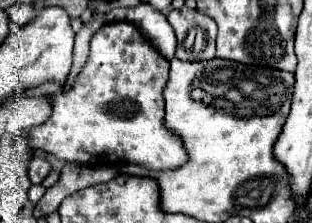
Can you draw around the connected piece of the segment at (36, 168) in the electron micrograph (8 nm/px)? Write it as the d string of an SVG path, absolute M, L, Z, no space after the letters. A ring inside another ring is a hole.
M33 156L27 164L27 174L29 174L29 180L31 184L41 184L43 178L51 172L51 164L45 160L45 158L37 158Z

